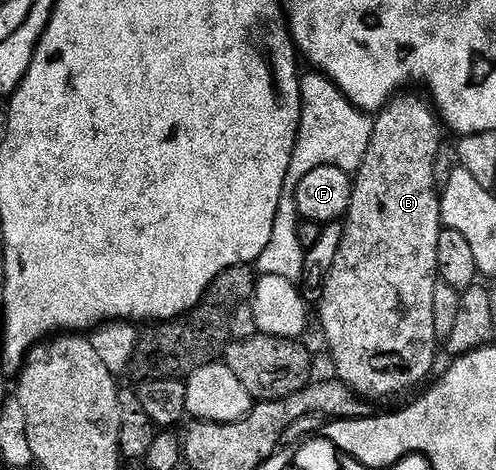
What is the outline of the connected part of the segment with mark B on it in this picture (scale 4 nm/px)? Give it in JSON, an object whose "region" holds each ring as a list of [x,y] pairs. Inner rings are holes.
{"region":[[[405,94],[391,98],[381,110],[377,111],[376,117],[373,119],[371,143],[368,144],[367,154],[360,165],[356,167],[356,173],[352,178],[354,191],[352,192],[350,207],[346,210],[342,239],[340,240],[340,252],[336,252],[336,264],[332,264],[332,272],[328,272],[328,280],[320,299],[322,330],[326,333],[326,342],[330,345],[334,366],[338,369],[335,370],[337,377],[341,378],[343,382],[347,382],[353,388],[354,393],[363,400],[390,398],[393,394],[402,394],[405,390],[412,389],[417,382],[422,382],[429,376],[430,369],[434,366],[434,353],[440,350],[436,324],[432,324],[432,296],[435,294],[440,281],[438,265],[436,264],[436,244],[440,244],[440,232],[444,227],[442,225],[440,187],[433,179],[433,169],[436,152],[439,151],[440,144],[444,140],[444,130],[433,105],[425,97],[422,99],[417,98],[414,94]]]}

